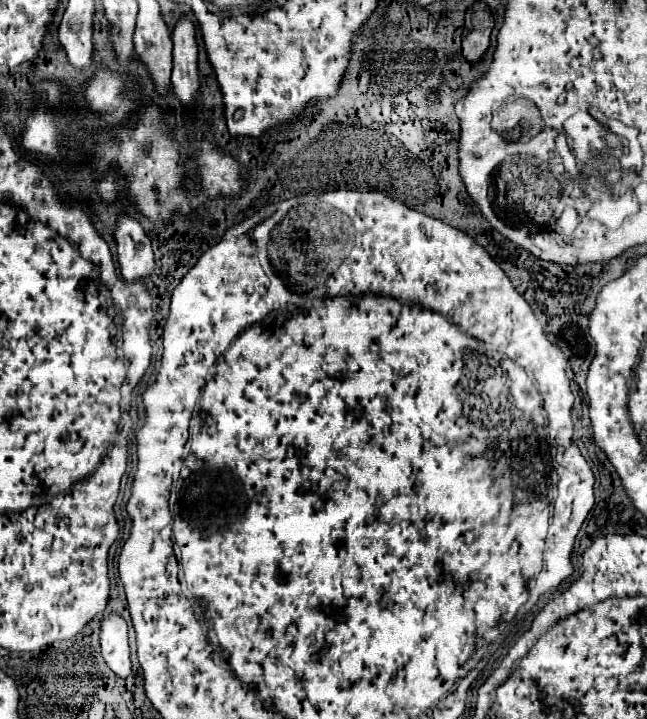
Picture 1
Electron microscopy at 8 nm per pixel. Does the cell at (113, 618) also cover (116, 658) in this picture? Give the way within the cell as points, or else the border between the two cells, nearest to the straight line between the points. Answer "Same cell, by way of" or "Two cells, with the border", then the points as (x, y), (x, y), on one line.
Same cell, by way of (117, 657)

